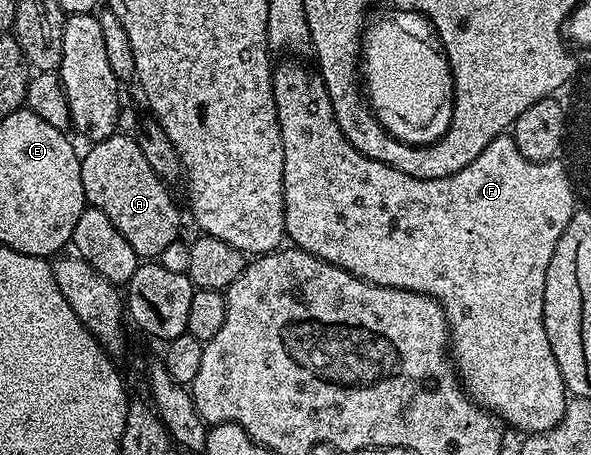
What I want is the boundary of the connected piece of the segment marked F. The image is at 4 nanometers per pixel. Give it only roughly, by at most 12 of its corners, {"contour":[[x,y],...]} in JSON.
{"contour":[[272,73],[284,234],[437,299],[468,396],[566,413],[544,294],[564,171],[508,133],[419,179]]}

